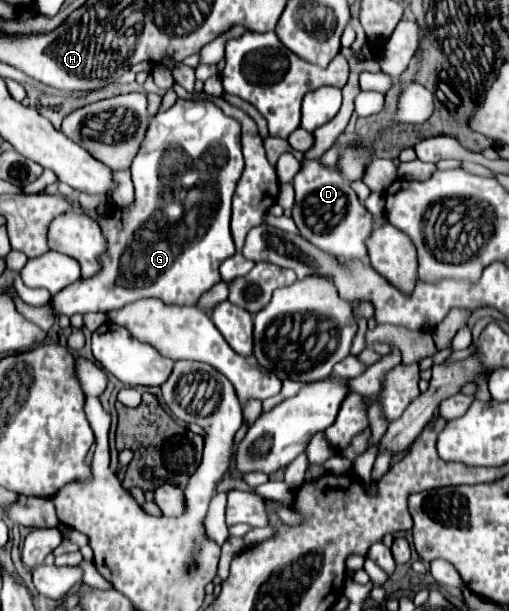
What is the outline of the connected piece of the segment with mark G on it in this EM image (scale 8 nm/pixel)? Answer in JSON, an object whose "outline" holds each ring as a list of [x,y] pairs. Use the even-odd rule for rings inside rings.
{"outline":[[[177,98],[177,102],[167,110],[167,112],[161,112],[157,114],[155,118],[151,118],[151,124],[145,132],[145,138],[139,146],[139,152],[137,156],[133,158],[133,164],[131,164],[131,174],[133,174],[133,186],[135,186],[135,200],[129,204],[129,206],[123,206],[123,208],[113,208],[111,212],[107,212],[105,216],[99,216],[95,210],[85,210],[87,216],[91,216],[93,220],[99,222],[101,226],[101,232],[107,240],[107,250],[99,256],[99,266],[101,270],[93,276],[93,278],[79,278],[77,282],[73,282],[71,286],[63,288],[59,294],[53,296],[53,306],[55,306],[55,314],[61,316],[73,316],[73,314],[87,314],[87,312],[111,312],[111,310],[117,310],[117,308],[123,308],[125,304],[131,304],[135,300],[141,300],[141,298],[159,298],[163,300],[165,304],[183,304],[183,306],[197,306],[199,298],[209,292],[219,280],[221,280],[221,274],[219,274],[219,266],[223,264],[223,260],[231,258],[235,254],[235,244],[233,244],[233,238],[231,238],[231,230],[229,230],[229,218],[231,218],[231,196],[235,192],[235,186],[237,186],[237,180],[241,178],[241,172],[243,172],[243,154],[241,154],[241,124],[235,120],[235,118],[229,118],[221,112],[219,106],[215,106],[213,102],[209,100],[183,100],[183,98]]]}

